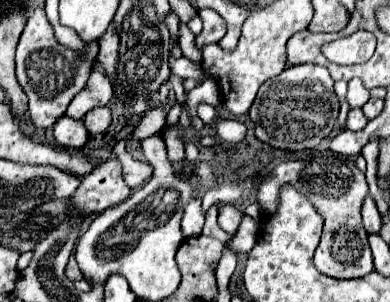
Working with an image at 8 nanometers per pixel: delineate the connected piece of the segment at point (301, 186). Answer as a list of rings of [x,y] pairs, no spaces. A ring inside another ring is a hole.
[[[321,156],[309,162],[281,162],[263,182],[263,188],[257,192],[257,202],[263,204],[263,208],[275,208],[275,196],[279,194],[279,184],[285,182],[293,184],[299,192],[305,192],[325,220],[323,236],[315,252],[317,270],[331,278],[367,276],[373,270],[373,258],[367,242],[367,232],[361,224],[361,206],[365,196],[369,194],[369,188],[365,174],[355,166],[355,158]],[[329,188],[333,188],[333,204],[331,204]]]

